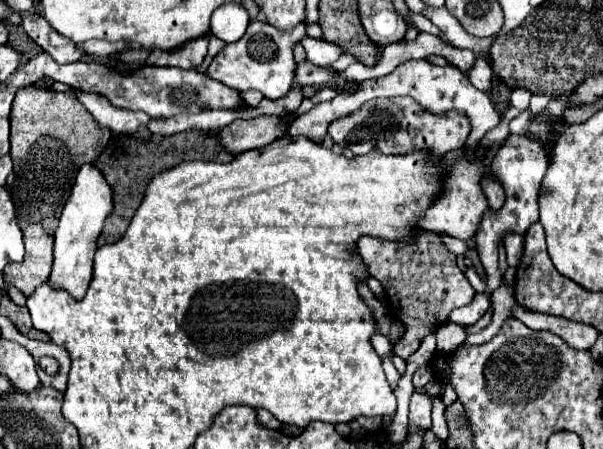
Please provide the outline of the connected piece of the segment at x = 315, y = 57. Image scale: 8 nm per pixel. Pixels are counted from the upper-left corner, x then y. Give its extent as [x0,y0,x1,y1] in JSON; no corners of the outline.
[301,37,345,67]

